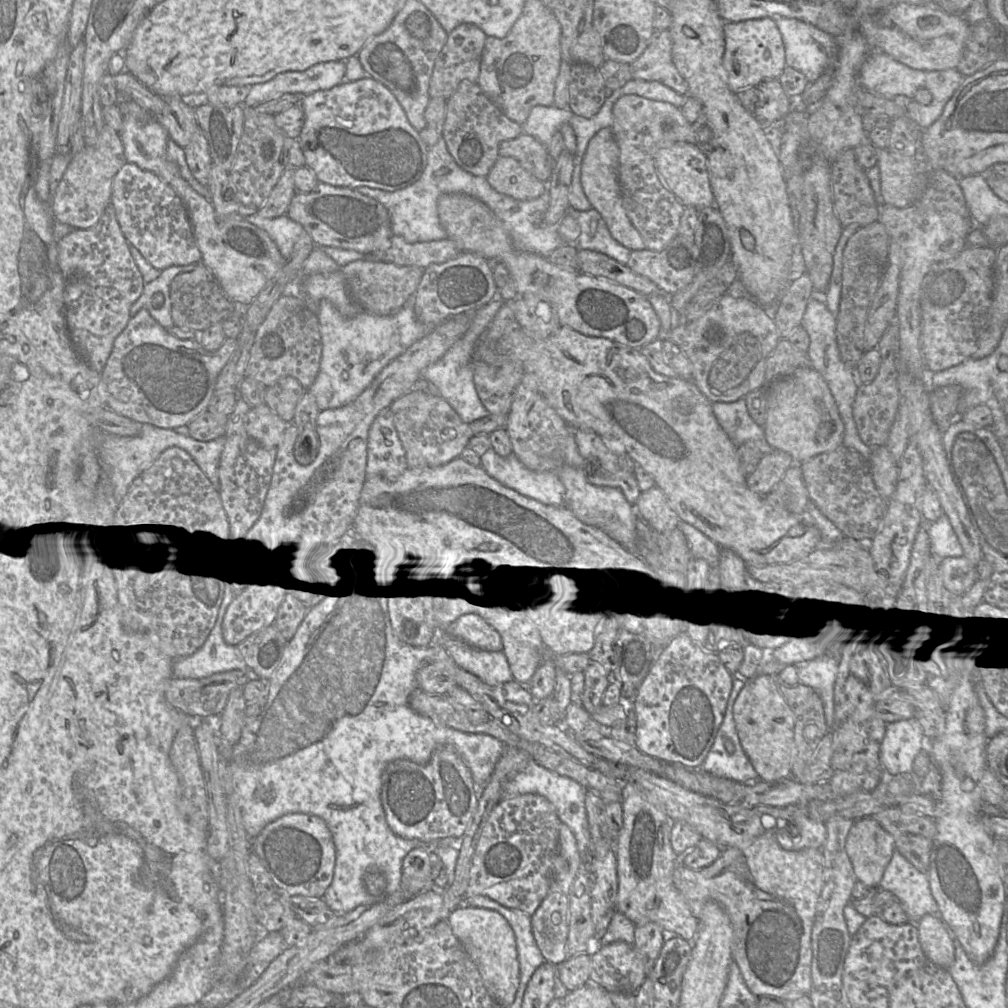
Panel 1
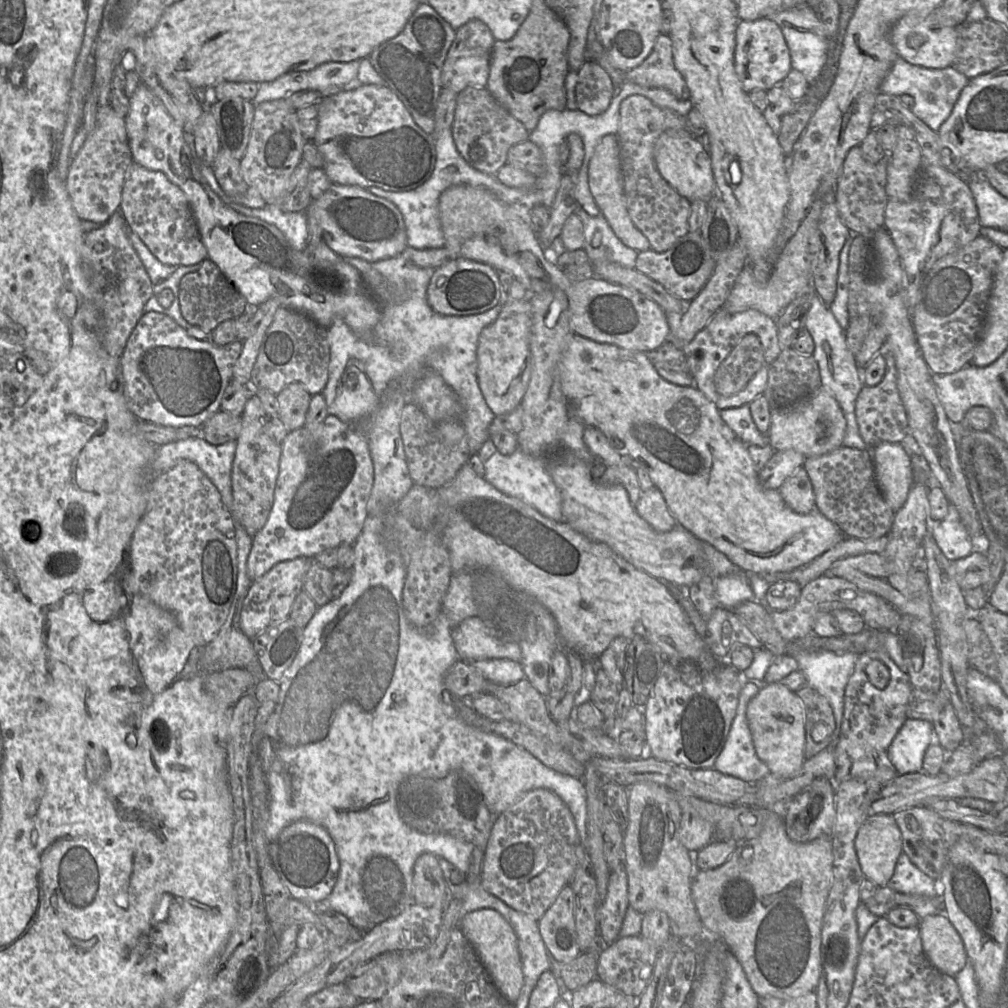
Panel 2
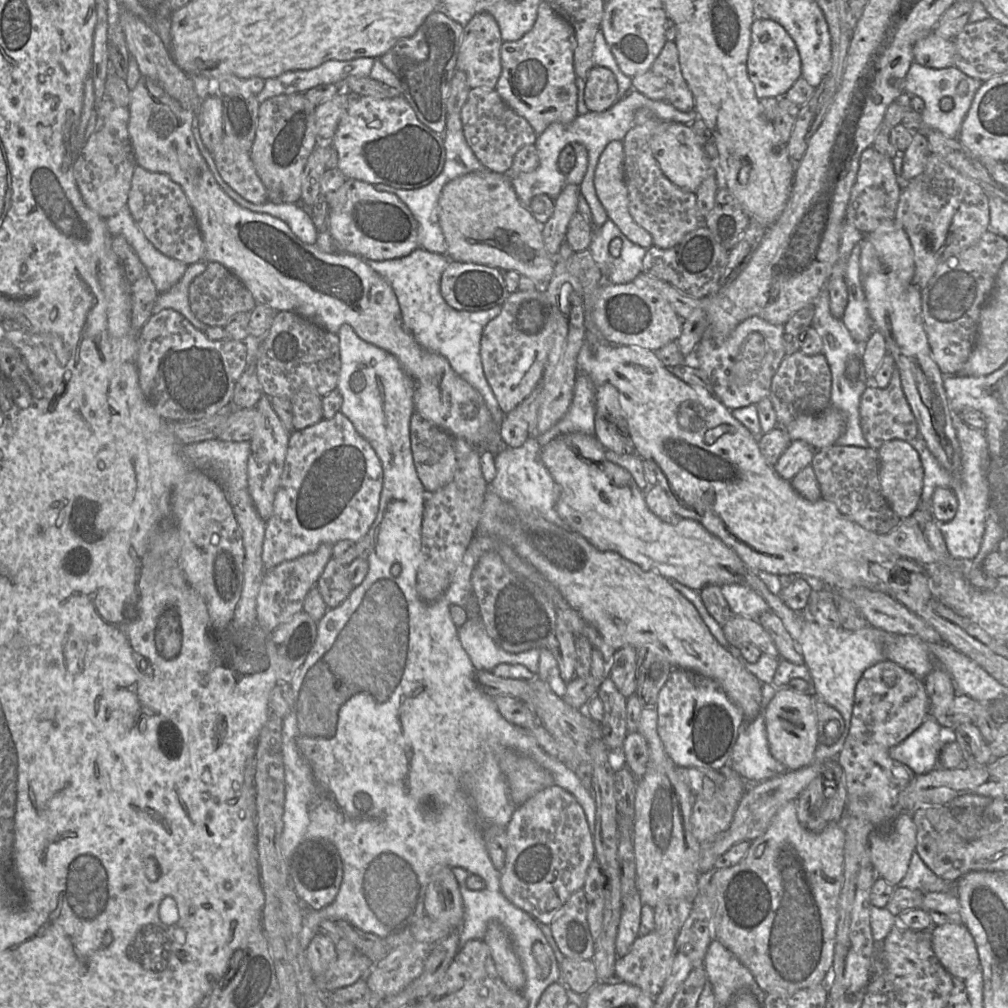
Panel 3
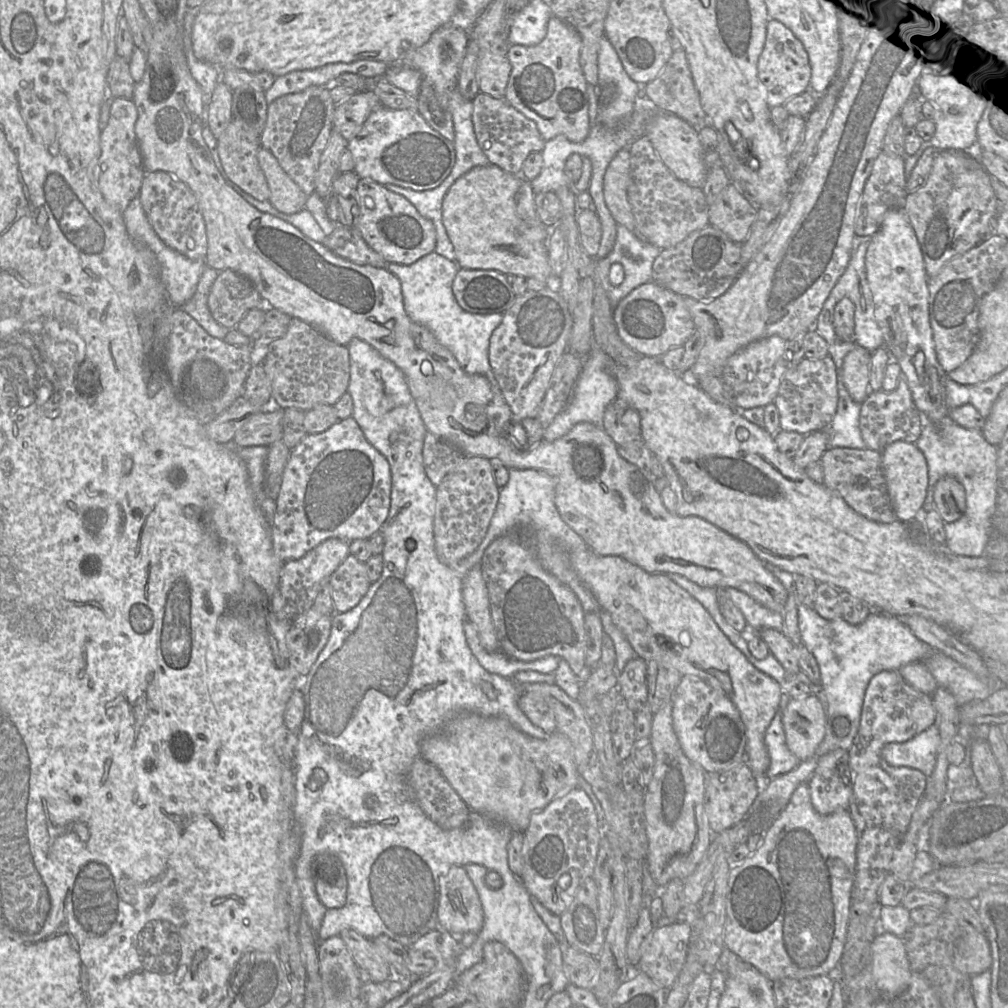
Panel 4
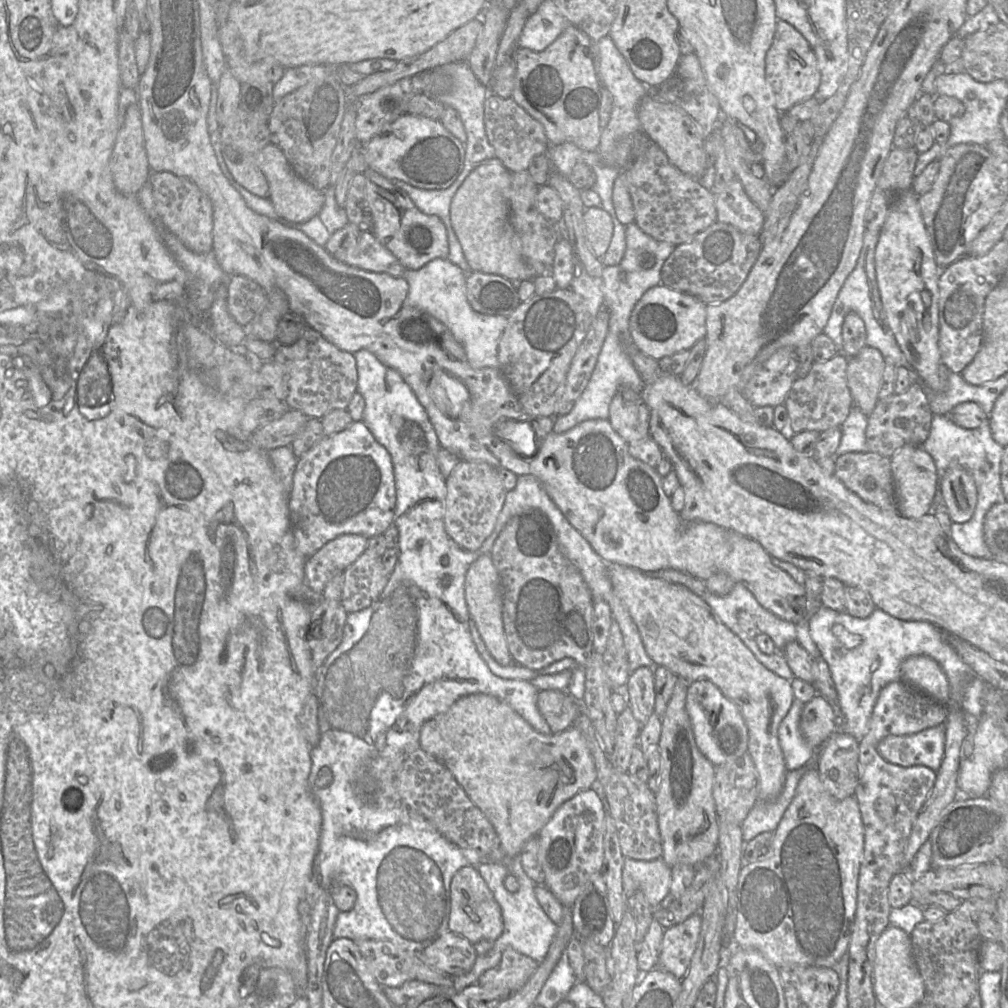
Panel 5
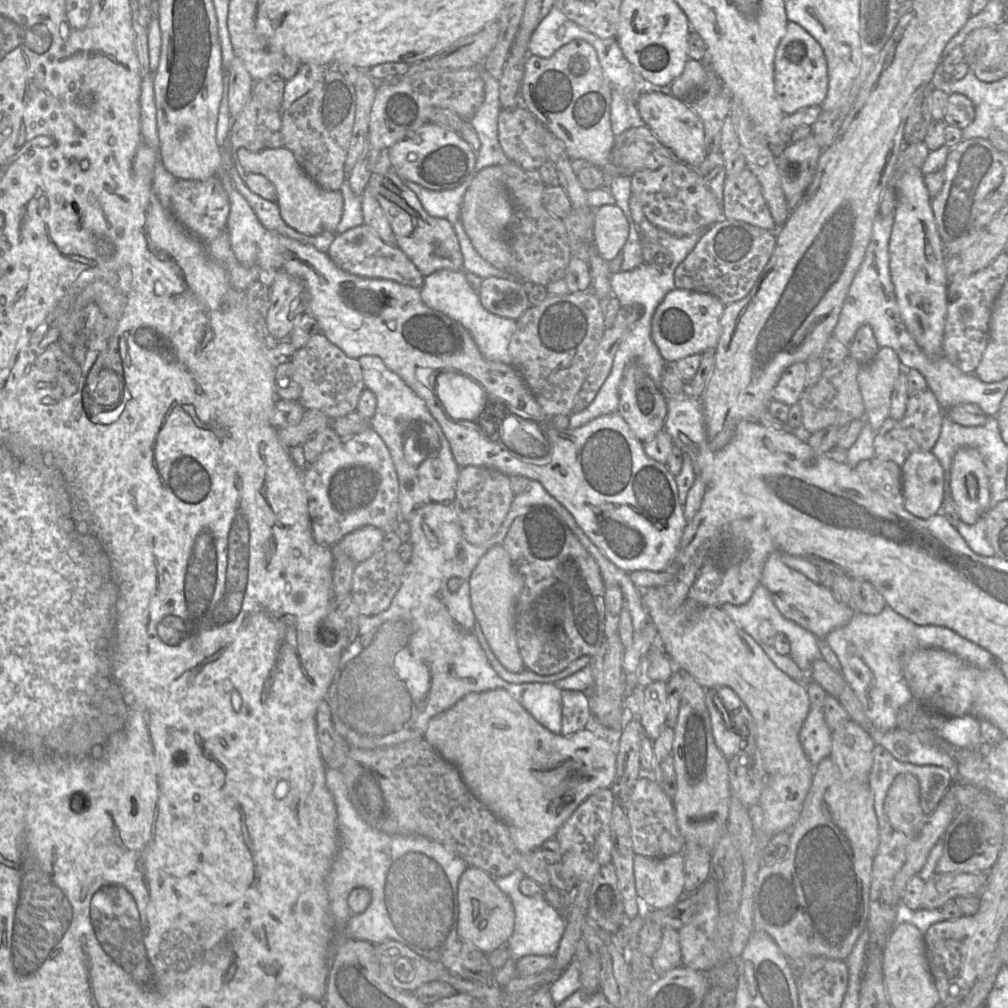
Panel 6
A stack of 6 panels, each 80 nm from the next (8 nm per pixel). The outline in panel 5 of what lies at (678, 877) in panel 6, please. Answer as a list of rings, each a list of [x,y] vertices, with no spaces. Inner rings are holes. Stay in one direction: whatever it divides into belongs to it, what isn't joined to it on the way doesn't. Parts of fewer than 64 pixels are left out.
[[[625,858],[622,882],[625,892],[625,903],[628,908],[628,897],[640,888],[651,907],[660,904],[669,894],[672,868],[663,860],[652,861]]]

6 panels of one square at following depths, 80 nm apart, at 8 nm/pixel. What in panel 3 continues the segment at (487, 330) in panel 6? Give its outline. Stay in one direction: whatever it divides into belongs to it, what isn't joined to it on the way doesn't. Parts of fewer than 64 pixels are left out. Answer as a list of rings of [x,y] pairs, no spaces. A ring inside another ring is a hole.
[[[422,248],[402,258],[383,261],[365,260],[369,267],[392,287],[400,306],[403,324],[418,344],[425,350],[446,358],[455,373],[481,394],[493,421],[500,427],[505,415],[499,408],[484,376],[480,343],[485,326],[501,313],[501,306],[477,312],[456,310],[449,306],[440,292],[441,276],[449,261],[447,256]]]

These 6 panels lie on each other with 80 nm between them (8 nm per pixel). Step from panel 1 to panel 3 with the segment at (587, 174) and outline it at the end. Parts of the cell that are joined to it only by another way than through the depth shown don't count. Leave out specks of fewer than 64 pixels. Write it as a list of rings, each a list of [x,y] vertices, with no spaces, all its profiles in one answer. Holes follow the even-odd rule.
[[[622,141],[610,142],[599,157],[594,173],[594,186],[597,196],[602,203],[607,215],[621,230],[621,232],[634,244],[648,249],[653,246],[651,235],[632,218],[629,212],[629,197],[625,183],[624,172],[624,147]]]

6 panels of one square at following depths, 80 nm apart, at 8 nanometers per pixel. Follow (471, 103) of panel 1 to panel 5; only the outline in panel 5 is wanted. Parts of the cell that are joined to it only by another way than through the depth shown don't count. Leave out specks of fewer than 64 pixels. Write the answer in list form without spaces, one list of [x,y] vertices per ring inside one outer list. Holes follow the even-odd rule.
[[[489,94],[484,102],[484,125],[496,158],[510,172],[527,171],[530,162],[535,157],[546,154],[551,145],[541,122],[533,118],[512,98],[500,98]]]

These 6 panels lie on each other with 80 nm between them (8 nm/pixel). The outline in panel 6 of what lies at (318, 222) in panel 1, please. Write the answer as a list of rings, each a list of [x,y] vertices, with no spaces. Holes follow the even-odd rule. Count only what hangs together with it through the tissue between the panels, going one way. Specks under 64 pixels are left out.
[[[392,169],[385,173],[373,172],[368,185],[391,226],[394,245],[405,253],[424,277],[439,270],[464,271],[463,255],[453,226],[444,218],[431,217],[415,193]]]

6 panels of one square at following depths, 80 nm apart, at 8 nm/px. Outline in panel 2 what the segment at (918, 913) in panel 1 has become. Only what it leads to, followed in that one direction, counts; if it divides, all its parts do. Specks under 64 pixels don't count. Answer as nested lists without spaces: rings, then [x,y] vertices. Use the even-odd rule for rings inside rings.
[[[904,853],[899,856],[893,876],[886,887],[902,894],[924,897],[937,897],[940,895],[936,879],[921,871]]]

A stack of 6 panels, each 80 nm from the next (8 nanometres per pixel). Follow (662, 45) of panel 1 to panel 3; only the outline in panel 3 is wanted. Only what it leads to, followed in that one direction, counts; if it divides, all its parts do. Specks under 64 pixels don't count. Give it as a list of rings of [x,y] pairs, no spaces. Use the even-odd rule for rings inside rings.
[[[666,41],[652,66],[645,73],[634,76],[632,84],[637,91],[649,99],[667,102],[683,112],[695,110],[695,99],[682,75],[678,50],[674,41]]]

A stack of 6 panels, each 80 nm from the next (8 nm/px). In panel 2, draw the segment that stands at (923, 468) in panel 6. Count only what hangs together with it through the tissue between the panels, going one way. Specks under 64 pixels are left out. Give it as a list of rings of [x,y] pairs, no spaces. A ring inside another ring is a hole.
[[[883,442],[870,450],[879,491],[896,512],[905,504],[914,483],[912,456],[902,443]]]

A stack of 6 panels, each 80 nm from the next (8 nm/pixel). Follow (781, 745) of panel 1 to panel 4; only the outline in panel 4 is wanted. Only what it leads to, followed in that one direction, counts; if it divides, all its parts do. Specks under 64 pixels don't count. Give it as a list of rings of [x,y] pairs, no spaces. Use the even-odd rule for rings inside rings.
[[[813,695],[791,698],[781,710],[786,745],[800,762],[809,759],[826,733],[827,714]]]

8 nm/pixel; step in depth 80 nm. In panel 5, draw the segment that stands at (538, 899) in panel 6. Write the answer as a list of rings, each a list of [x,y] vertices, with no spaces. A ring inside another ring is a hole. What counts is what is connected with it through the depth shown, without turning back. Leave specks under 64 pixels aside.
[[[482,862],[476,868],[501,907],[504,929],[502,934],[493,942],[494,947],[487,954],[477,956],[475,964],[469,973],[453,976],[453,989],[455,991],[461,991],[471,985],[477,985],[477,980],[483,972],[499,964],[502,952],[506,948],[512,948],[518,953],[534,959],[539,964],[542,963],[548,954],[558,929],[558,925],[546,915],[539,904],[535,896],[535,882],[528,876],[516,877],[519,879],[522,888],[519,888],[515,893],[511,893],[504,884],[506,877],[509,875],[509,870],[504,863]]]

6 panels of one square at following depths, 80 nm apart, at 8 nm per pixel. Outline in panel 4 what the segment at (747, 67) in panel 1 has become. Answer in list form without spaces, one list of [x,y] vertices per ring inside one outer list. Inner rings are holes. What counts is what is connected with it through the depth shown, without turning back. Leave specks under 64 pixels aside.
[[[770,19],[766,27],[766,40],[757,63],[758,77],[767,89],[770,108],[784,104],[810,88],[811,66],[806,49],[793,32],[780,21]]]

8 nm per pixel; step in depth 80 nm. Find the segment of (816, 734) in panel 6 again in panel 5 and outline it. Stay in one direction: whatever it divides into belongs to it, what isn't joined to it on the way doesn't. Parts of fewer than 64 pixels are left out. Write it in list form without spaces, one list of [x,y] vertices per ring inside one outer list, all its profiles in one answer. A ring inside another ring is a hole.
[[[795,699],[789,713],[778,728],[778,739],[787,771],[806,766],[815,756],[816,749],[809,747],[799,728],[802,703]]]

